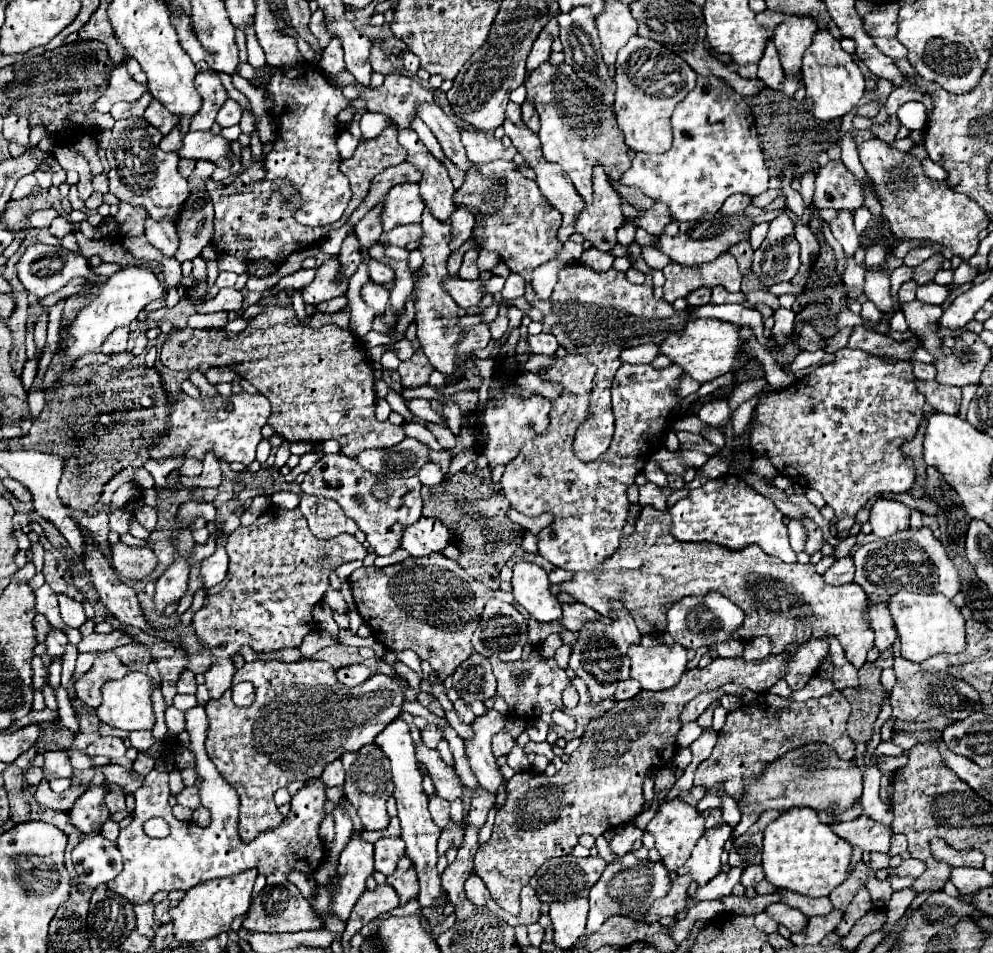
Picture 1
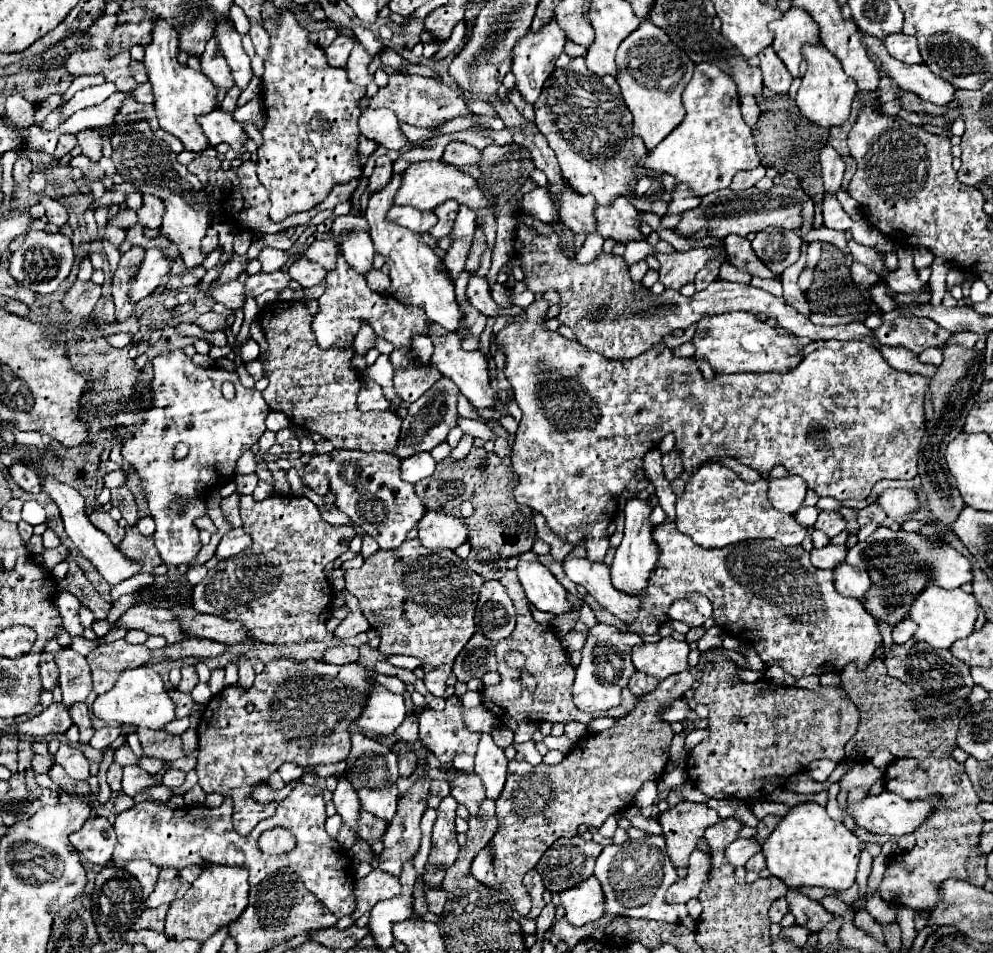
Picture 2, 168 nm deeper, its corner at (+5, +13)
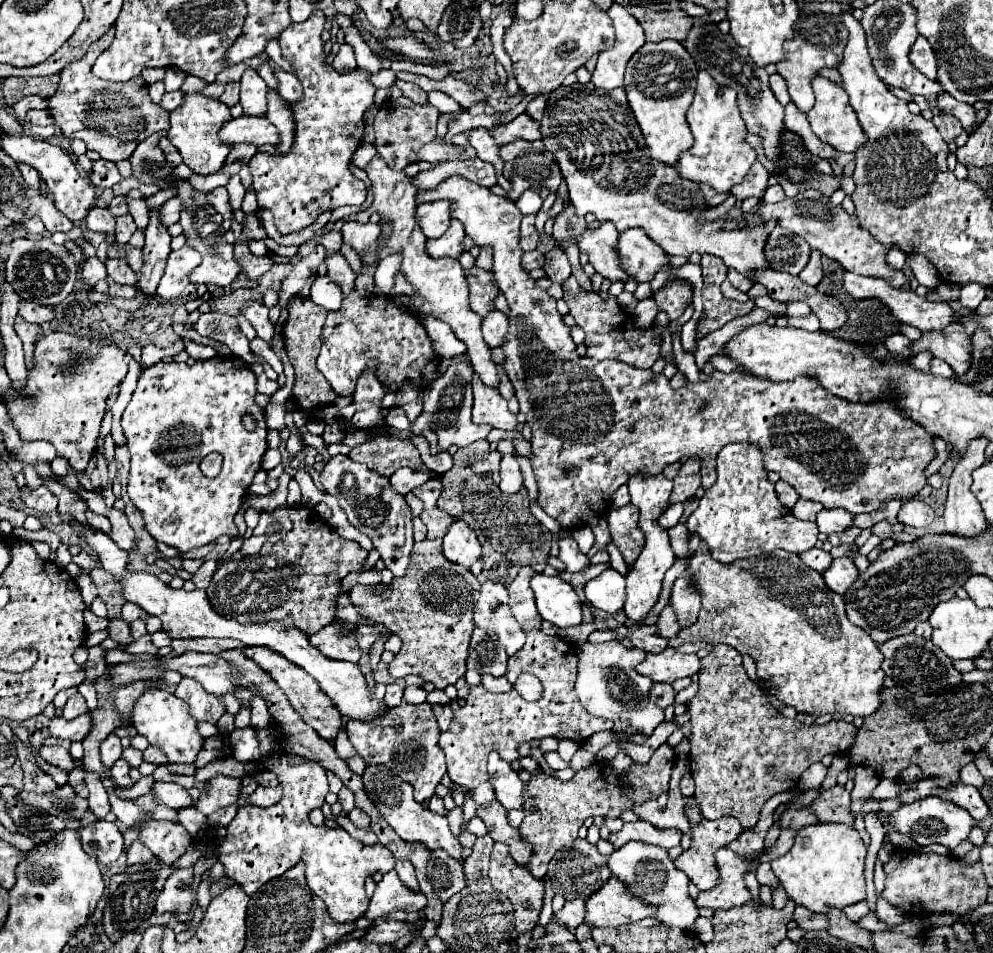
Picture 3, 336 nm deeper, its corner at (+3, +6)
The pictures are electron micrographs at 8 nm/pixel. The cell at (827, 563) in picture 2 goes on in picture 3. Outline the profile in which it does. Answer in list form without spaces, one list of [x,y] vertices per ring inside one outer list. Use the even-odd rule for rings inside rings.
[[[811,548],[811,550],[803,552],[803,554],[801,554],[801,560],[803,560],[805,566],[809,566],[809,568],[813,568],[813,570],[817,570],[817,572],[827,570],[827,566],[833,562],[831,554],[825,552],[825,550],[821,550],[821,548]]]

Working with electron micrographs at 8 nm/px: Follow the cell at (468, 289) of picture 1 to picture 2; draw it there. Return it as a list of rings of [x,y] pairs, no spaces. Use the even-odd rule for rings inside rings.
[[[471,275],[469,283],[467,283],[467,301],[477,309],[481,311],[483,315],[511,315],[516,316],[522,312],[522,308],[518,306],[512,306],[510,309],[501,309],[493,299],[491,299],[491,293],[489,293],[489,283],[485,277],[479,277],[479,275]]]

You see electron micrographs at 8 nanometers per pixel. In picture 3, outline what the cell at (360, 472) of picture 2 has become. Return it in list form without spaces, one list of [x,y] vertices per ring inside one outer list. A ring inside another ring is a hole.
[[[339,454],[335,458],[329,458],[329,462],[325,464],[321,472],[321,486],[333,496],[339,494],[339,506],[345,510],[351,526],[371,538],[373,546],[381,552],[381,560],[393,572],[393,576],[405,576],[409,554],[413,550],[413,516],[405,498],[391,490],[389,478],[379,478],[379,474],[375,474],[367,466]]]

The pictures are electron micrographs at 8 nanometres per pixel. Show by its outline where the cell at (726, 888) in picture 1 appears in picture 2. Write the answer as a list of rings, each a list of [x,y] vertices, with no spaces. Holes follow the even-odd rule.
[[[735,839],[725,849],[725,859],[731,867],[743,867],[751,855],[761,851],[761,845],[755,845],[751,839]]]

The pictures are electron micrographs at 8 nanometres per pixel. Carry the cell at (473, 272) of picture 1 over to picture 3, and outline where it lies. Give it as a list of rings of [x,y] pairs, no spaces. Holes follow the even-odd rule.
[[[483,246],[481,254],[477,256],[477,266],[483,270],[491,270],[493,268],[493,250],[491,246]]]

